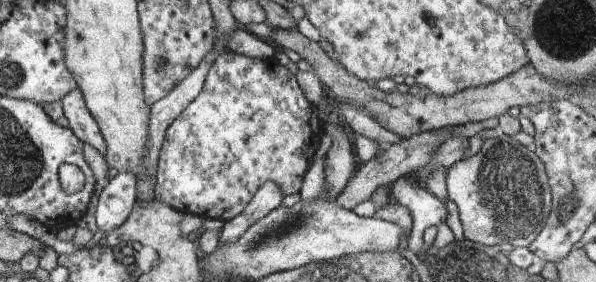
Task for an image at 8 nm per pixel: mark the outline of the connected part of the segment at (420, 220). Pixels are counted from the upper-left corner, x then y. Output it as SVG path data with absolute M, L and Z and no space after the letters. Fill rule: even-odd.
M407 177L398 178L390 185L390 196L411 211L413 226L408 236L408 247L423 261L422 253L427 249L423 233L431 225L437 226L446 221L448 212L445 203L419 183L408 181Z

